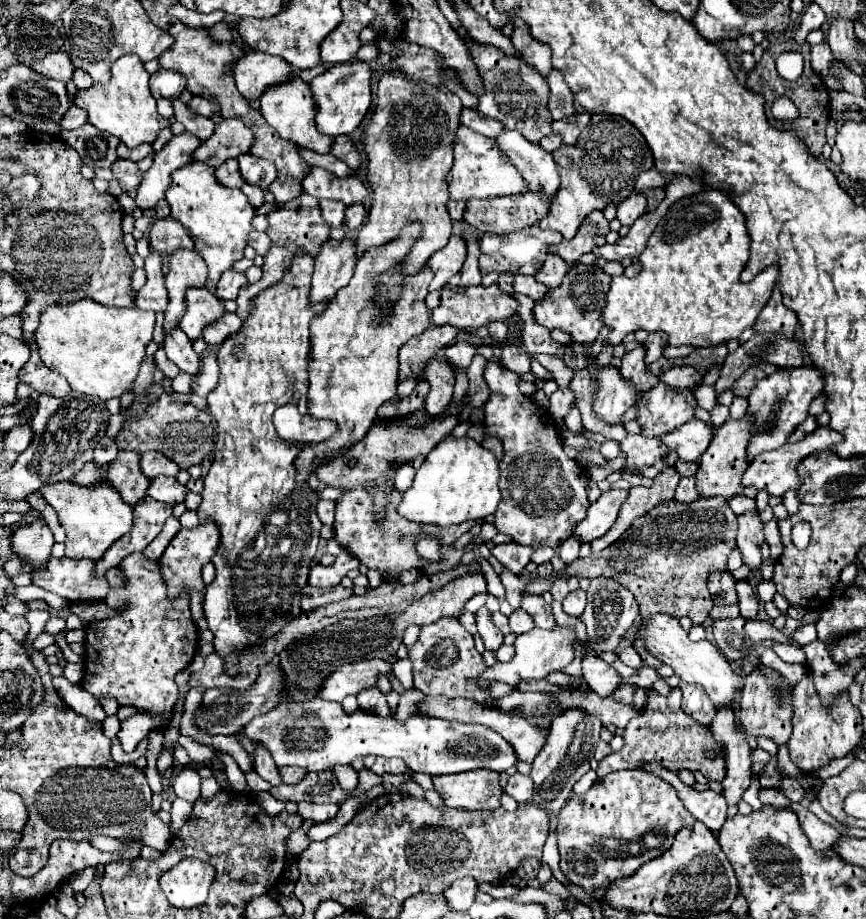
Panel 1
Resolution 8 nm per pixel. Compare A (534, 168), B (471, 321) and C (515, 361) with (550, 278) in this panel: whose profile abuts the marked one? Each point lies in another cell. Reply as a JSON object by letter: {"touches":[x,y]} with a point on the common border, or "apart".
{"A":"apart","B":"apart","C":"apart"}

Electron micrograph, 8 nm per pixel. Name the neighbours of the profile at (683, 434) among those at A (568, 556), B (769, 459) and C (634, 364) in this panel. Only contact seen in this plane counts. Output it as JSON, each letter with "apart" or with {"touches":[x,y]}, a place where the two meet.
{"A":"apart","B":"apart","C":"apart"}

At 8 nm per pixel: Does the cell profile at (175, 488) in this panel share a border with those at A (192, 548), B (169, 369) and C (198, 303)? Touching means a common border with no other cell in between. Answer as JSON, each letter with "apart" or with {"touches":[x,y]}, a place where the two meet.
{"A":"apart","B":"apart","C":"apart"}

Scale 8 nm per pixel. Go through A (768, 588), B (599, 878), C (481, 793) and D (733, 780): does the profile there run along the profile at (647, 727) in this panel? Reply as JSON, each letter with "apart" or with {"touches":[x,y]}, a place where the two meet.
{"A":"apart","B":{"touches":[620,770]},"C":"apart","D":{"touches":[722,751]}}

